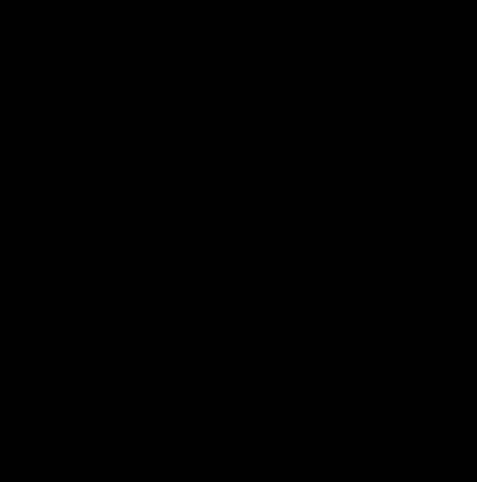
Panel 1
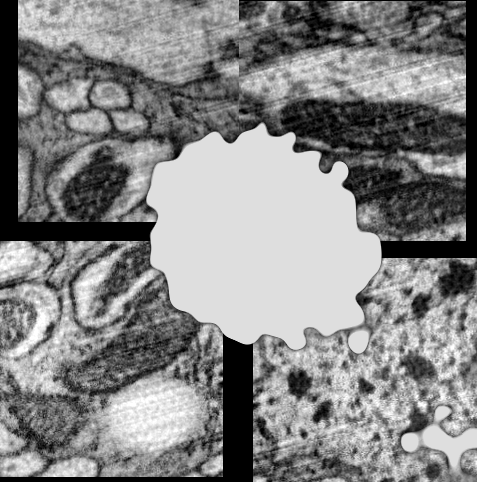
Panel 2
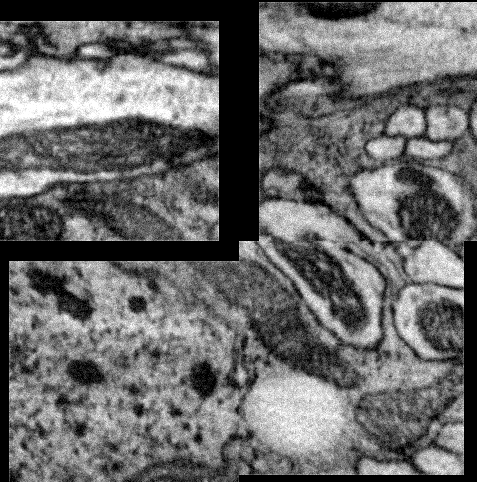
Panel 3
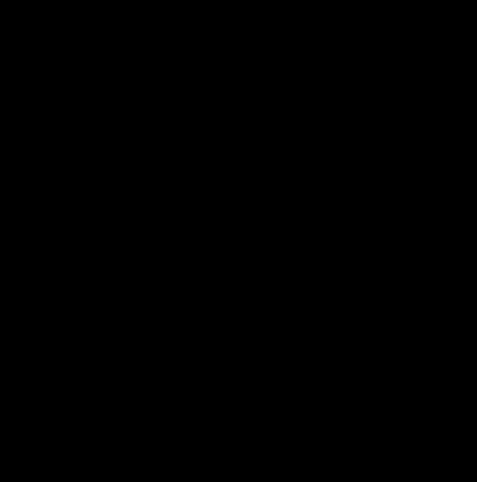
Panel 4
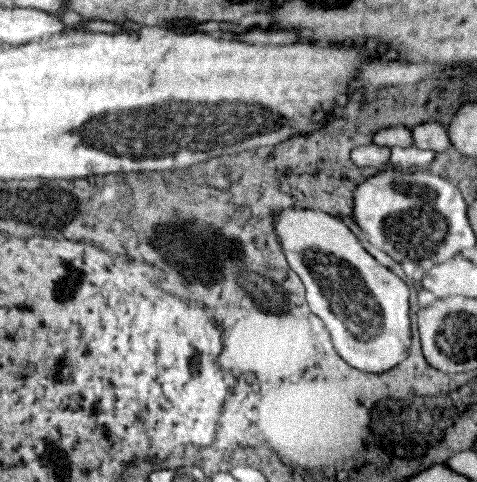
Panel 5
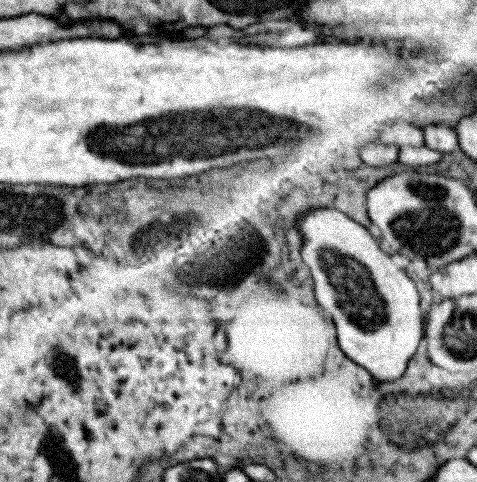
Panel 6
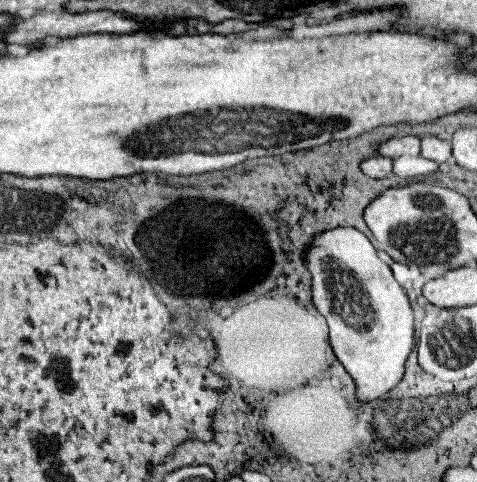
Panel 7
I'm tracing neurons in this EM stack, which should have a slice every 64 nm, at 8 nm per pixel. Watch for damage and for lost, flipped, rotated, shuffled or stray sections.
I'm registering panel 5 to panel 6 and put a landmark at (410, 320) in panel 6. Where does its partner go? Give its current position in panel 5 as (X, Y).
(403, 325)

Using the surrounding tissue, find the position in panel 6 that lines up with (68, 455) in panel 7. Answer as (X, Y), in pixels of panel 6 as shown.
(75, 450)

